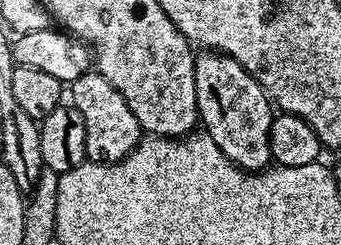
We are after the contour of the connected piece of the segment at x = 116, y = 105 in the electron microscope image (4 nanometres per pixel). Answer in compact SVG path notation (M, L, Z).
M89 70L81 78L70 81L69 104L81 114L81 122L85 122L85 150L90 163L115 164L138 146L141 129L137 118L133 118L133 110L129 110L129 102L98 71Z

